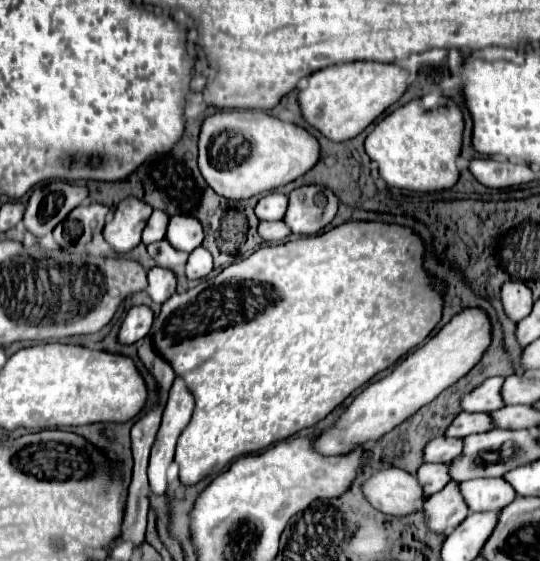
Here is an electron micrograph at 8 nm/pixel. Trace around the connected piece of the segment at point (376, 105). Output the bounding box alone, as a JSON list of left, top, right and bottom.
[299,62,409,142]

